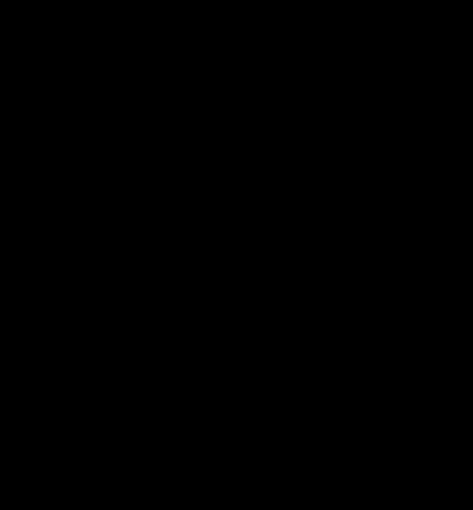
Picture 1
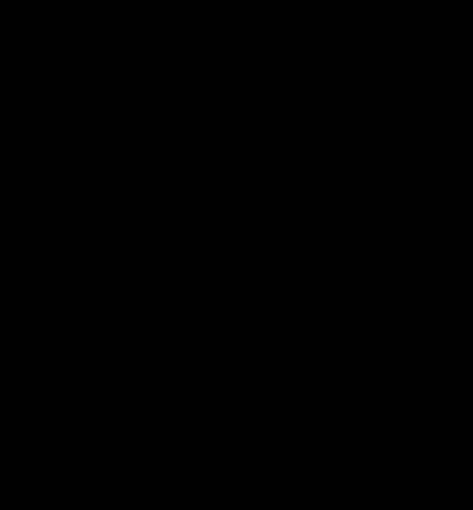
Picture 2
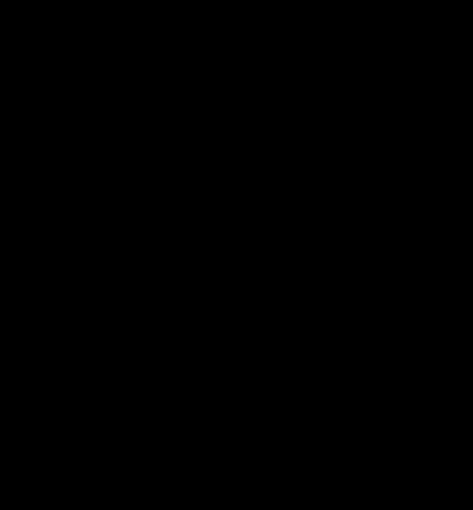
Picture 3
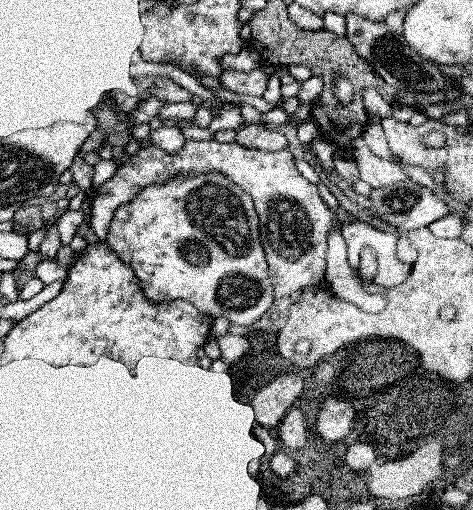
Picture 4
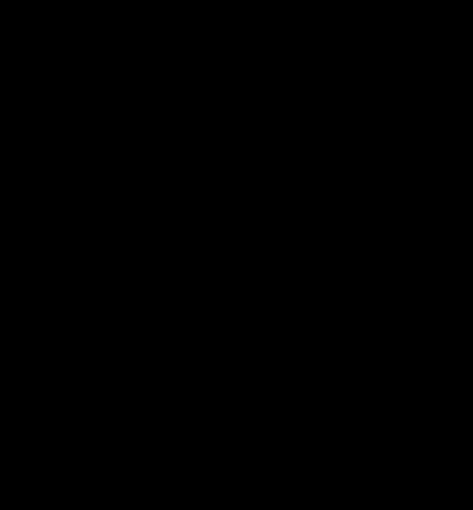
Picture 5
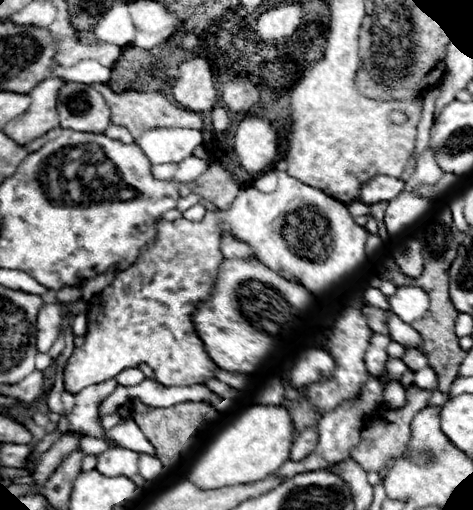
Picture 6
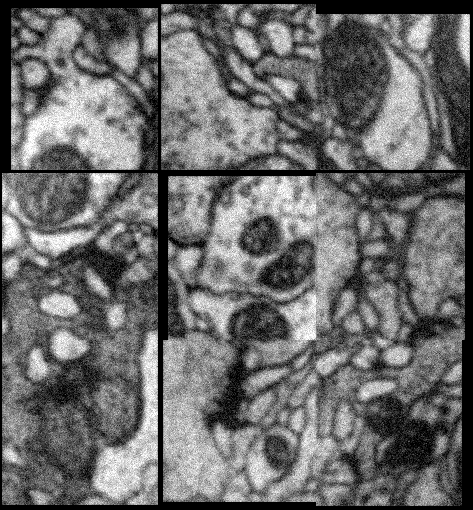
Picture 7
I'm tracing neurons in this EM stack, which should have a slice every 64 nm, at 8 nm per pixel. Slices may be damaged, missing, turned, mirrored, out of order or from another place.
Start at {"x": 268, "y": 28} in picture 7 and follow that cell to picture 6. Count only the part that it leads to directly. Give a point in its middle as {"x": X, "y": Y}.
{"x": 118, "y": 460}

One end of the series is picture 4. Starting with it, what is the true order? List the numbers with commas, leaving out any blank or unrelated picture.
4, 7, 6

